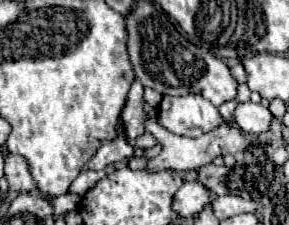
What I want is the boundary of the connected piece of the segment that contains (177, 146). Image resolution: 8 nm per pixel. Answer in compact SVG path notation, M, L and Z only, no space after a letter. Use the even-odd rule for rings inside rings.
M149 114L145 115L145 129L150 132L157 142L162 146L161 154L151 158L145 166L147 172L161 172L161 170L175 170L175 172L187 172L187 170L197 170L205 164L209 164L215 156L223 156L223 154L241 154L247 148L247 140L245 136L231 128L227 122L221 124L215 132L203 134L201 138L185 138L185 136L175 136L168 130L159 126L156 119L152 118Z

